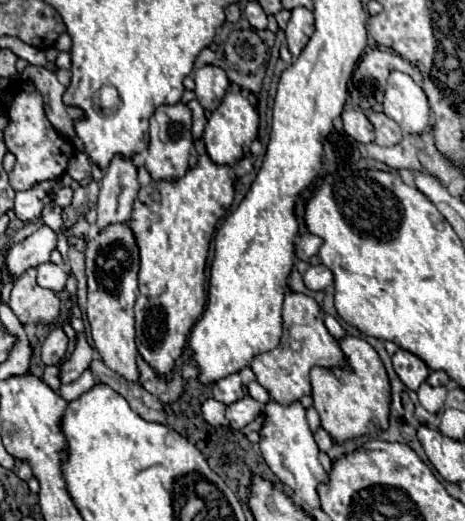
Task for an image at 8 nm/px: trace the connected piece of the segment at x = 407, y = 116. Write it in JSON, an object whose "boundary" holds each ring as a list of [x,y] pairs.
{"boundary":[[[391,72],[383,100],[385,114],[395,120],[403,132],[421,134],[429,126],[429,102],[425,92],[409,74]]]}

